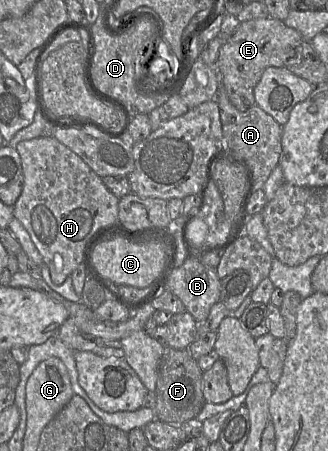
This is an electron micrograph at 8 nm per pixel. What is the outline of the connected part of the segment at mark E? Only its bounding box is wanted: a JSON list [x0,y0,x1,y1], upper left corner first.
[216,17,302,112]

